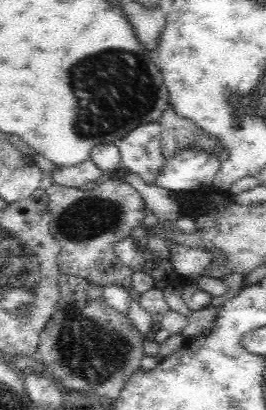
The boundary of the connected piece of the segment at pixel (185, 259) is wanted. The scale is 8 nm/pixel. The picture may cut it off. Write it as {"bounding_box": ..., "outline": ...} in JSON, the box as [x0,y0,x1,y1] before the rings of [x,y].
{"bounding_box":[170,244,210,283],"outline":[[[170,244],[170,258],[172,267],[176,269],[178,275],[190,280],[191,283],[196,283],[196,279],[205,275],[204,270],[207,270],[210,263],[209,254],[202,252],[202,250],[192,250],[192,248],[185,248],[178,246],[178,244]]]}

